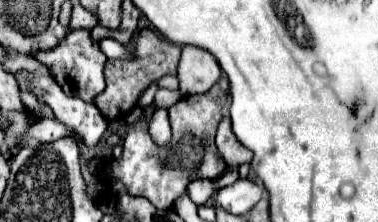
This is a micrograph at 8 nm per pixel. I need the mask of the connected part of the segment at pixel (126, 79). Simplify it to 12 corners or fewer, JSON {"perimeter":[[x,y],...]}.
{"perimeter":[[145,28],[131,60],[107,60],[93,100],[125,118],[143,90],[175,76],[181,48]]}

